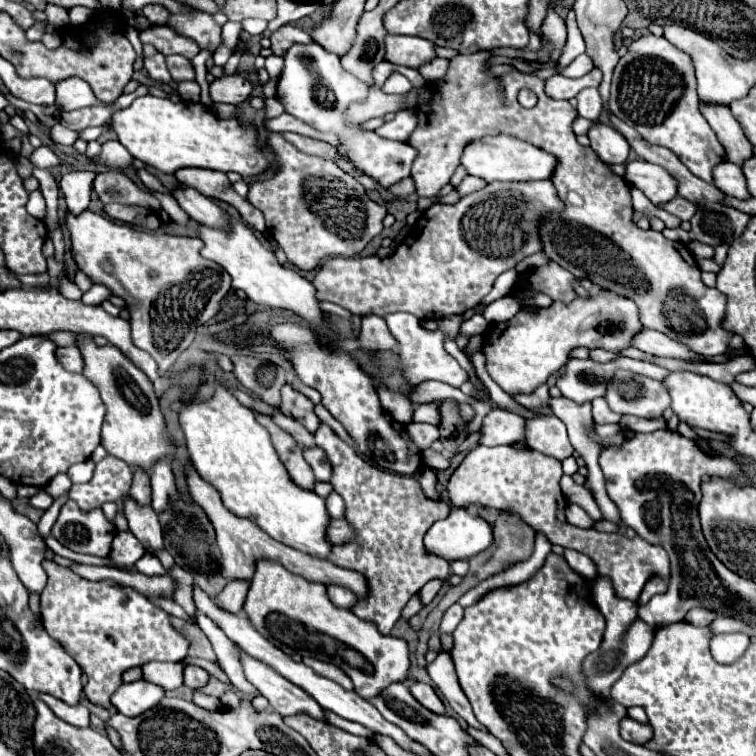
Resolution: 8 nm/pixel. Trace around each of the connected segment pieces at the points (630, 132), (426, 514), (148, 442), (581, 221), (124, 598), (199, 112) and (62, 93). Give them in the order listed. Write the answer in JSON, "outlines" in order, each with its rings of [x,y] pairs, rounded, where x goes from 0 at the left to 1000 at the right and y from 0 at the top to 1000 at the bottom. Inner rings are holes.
{"outlines":[[[[807,149],[807,160],[810,160],[810,165],[828,181],[828,187],[833,189],[833,194],[836,194],[852,213],[868,216],[868,218],[878,221],[889,234],[894,234],[894,237],[899,239],[899,242],[897,242],[897,258],[902,258],[905,263],[910,263],[910,266],[915,266],[915,269],[923,271],[923,279],[921,279],[921,284],[918,284],[915,292],[913,292],[913,295],[915,295],[915,311],[918,311],[921,319],[947,327],[947,324],[952,324],[952,321],[960,321],[960,324],[963,324],[963,321],[968,321],[971,316],[976,316],[976,313],[984,308],[992,284],[987,284],[987,282],[981,282],[981,279],[974,279],[974,276],[968,276],[968,274],[955,271],[955,261],[958,261],[955,253],[950,253],[942,242],[934,242],[934,239],[923,237],[921,231],[915,231],[886,200],[881,200],[881,197],[876,197],[876,194],[870,194],[870,192],[854,189],[836,168],[831,168],[825,160],[815,157],[810,149]]],[[[423,560],[415,578],[418,589],[431,597],[434,610],[439,612],[437,639],[458,665],[455,684],[460,692],[468,692],[468,702],[474,702],[463,718],[442,721],[434,742],[484,761],[487,787],[474,790],[474,798],[463,803],[463,808],[481,821],[492,821],[505,840],[513,840],[545,787],[550,787],[566,769],[587,769],[593,763],[595,747],[577,734],[563,731],[558,713],[571,692],[593,684],[595,668],[566,660],[548,631],[521,628],[484,612],[463,589],[450,583],[434,562]]],[[[103,443],[101,459],[111,472],[111,499],[124,507],[140,536],[135,562],[138,594],[146,602],[164,607],[172,618],[185,615],[193,623],[212,604],[230,602],[230,589],[222,583],[222,565],[198,501],[151,456],[130,459],[119,443]]],[[[632,67],[624,73],[603,73],[595,78],[593,94],[587,99],[587,112],[582,118],[571,120],[569,131],[569,147],[563,155],[556,155],[558,160],[545,173],[545,179],[537,184],[550,200],[556,200],[553,213],[553,229],[563,221],[563,202],[566,200],[611,200],[614,187],[643,181],[643,179],[680,179],[690,187],[701,187],[704,192],[720,197],[722,202],[735,208],[735,224],[728,234],[733,242],[738,261],[746,269],[743,279],[733,279],[733,284],[722,284],[717,290],[714,311],[717,311],[717,332],[728,345],[735,345],[738,351],[749,353],[759,366],[765,369],[780,369],[786,377],[791,377],[799,385],[812,385],[815,390],[839,396],[847,411],[847,427],[854,435],[868,435],[886,448],[913,459],[913,464],[929,470],[929,472],[947,472],[955,470],[963,462],[963,451],[968,440],[958,438],[952,433],[952,425],[960,414],[960,393],[952,390],[950,382],[939,382],[926,369],[926,356],[921,351],[921,343],[899,319],[886,319],[870,306],[852,306],[844,303],[836,292],[836,263],[833,263],[833,247],[831,242],[812,231],[810,224],[791,210],[788,202],[783,202],[780,194],[770,194],[762,189],[762,179],[757,173],[757,163],[765,155],[765,147],[754,139],[754,134],[735,134],[720,123],[720,107],[704,99],[693,99],[688,94],[677,94],[669,99],[651,99],[646,94],[646,78],[651,75],[651,67]],[[690,115],[704,118],[712,126],[712,139],[704,144],[693,144],[683,126]]],[[[60,739],[56,750],[63,761],[63,771],[53,787],[53,807],[56,825],[66,837],[69,845],[74,845],[106,880],[108,890],[114,890],[116,903],[111,909],[114,922],[140,935],[143,940],[153,943],[153,935],[146,930],[146,919],[161,906],[161,890],[172,882],[188,882],[198,874],[243,874],[249,866],[251,848],[228,829],[222,811],[214,808],[206,798],[198,798],[190,787],[183,787],[175,776],[161,776],[159,771],[151,771],[148,766],[135,769],[114,769],[95,758],[90,750],[79,750],[69,741]]],[[[190,126],[177,131],[169,144],[151,149],[148,171],[175,208],[217,229],[230,229],[241,221],[267,221],[294,229],[310,226],[325,237],[341,234],[357,221],[347,194],[341,192],[341,171],[336,165],[325,163],[323,168],[315,157],[291,157],[267,136],[243,139]]],[[[87,104],[74,112],[74,139],[85,147],[108,144],[108,142],[143,142],[143,136],[130,136],[119,112],[108,104]]]]}

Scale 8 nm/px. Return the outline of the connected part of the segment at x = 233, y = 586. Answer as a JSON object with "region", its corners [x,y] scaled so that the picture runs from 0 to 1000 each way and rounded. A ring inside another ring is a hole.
{"region":[[[304,769],[294,784],[286,790],[286,798],[304,811],[320,811],[320,800],[325,792],[325,782],[328,782],[328,771],[325,769]]]}

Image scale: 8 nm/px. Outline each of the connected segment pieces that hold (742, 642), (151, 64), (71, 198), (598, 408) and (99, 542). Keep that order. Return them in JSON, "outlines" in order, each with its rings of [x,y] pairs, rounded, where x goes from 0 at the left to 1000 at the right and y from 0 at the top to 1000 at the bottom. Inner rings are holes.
{"outlines":[[[[955,837],[955,840],[947,840],[939,851],[939,858],[942,858],[942,869],[950,874],[950,877],[971,877],[976,874],[987,856],[989,856],[989,840],[987,837]]],[[[206,70],[201,75],[190,75],[190,91],[196,94],[196,99],[204,104],[204,107],[214,107],[214,110],[225,110],[228,102],[220,91],[220,75],[214,70]]],[[[93,226],[82,234],[79,250],[87,261],[87,271],[95,284],[106,284],[116,276],[124,231],[124,226]]],[[[796,525],[783,530],[783,549],[786,549],[786,557],[788,557],[788,560],[817,560],[820,552],[823,552],[823,549],[817,549],[817,546],[812,546],[812,544],[804,538],[802,528],[796,528]]],[[[95,660],[82,668],[69,697],[69,710],[74,710],[85,724],[101,731],[119,731],[130,737],[143,737],[151,708],[153,697],[138,684],[132,671],[111,679]]]]}

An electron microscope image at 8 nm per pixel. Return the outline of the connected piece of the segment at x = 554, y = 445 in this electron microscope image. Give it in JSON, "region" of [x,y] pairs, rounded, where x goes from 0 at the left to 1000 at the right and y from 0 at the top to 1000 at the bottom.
{"region":[[[733,549],[696,554],[696,589],[728,604],[735,604],[735,599],[759,599],[749,565]]]}

